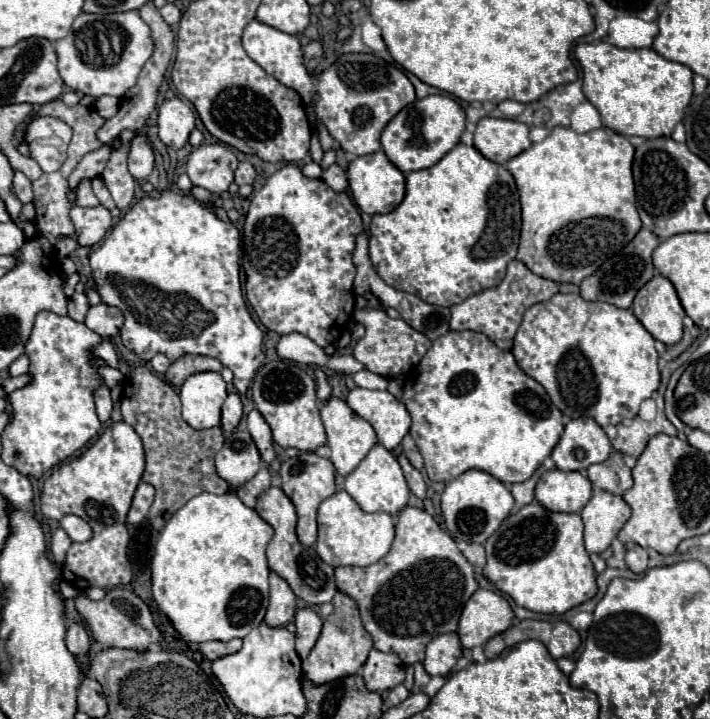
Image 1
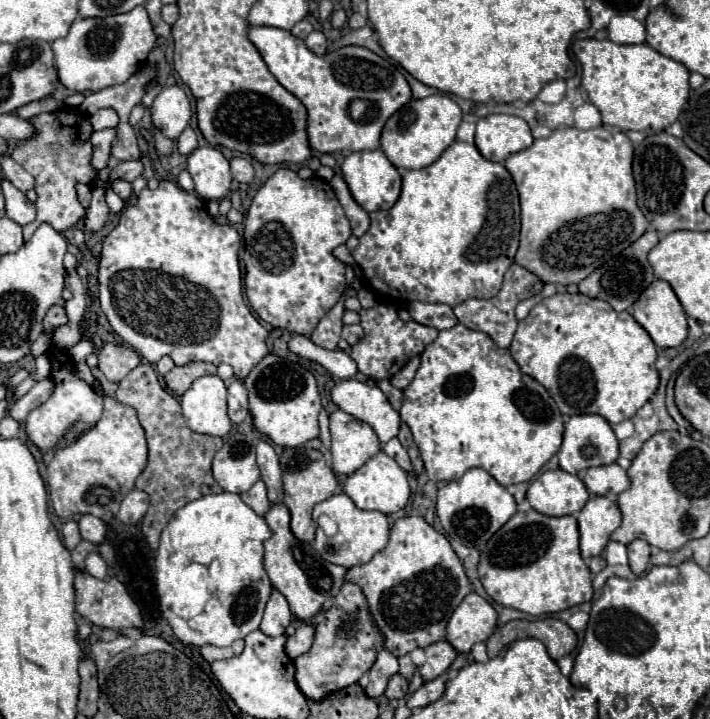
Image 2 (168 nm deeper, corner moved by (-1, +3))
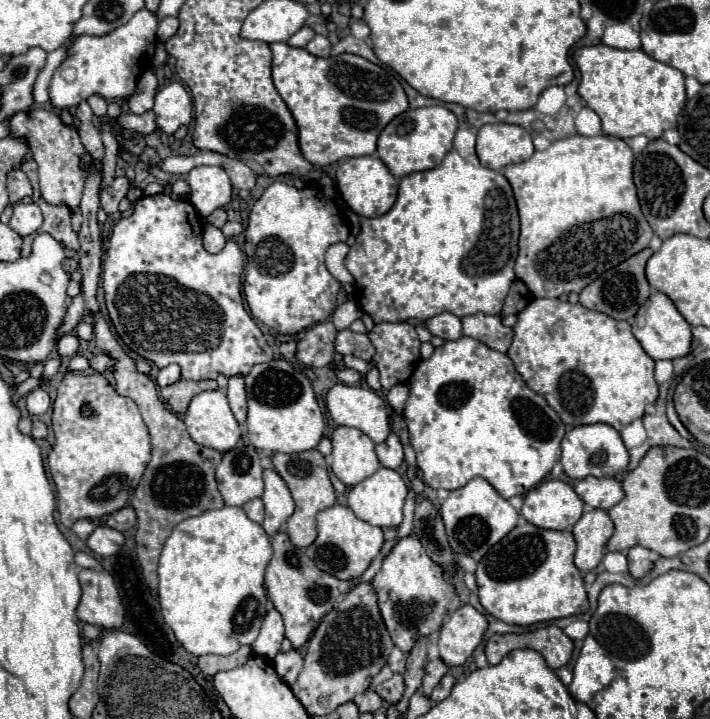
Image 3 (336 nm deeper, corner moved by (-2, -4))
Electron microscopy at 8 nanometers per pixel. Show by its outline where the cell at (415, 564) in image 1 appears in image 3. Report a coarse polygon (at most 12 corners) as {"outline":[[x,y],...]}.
{"outline":[[416,536],[372,584],[394,644],[436,632],[458,600]]}

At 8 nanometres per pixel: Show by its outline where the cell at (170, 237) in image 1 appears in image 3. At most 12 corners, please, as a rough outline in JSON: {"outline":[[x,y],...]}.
{"outline":[[142,196],[110,236],[122,342],[184,380],[272,348],[244,252],[210,254],[188,200]]}

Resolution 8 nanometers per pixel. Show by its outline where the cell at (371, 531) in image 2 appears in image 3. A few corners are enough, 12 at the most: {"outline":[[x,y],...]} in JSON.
{"outline":[[334,504],[306,556],[330,576],[362,576],[382,530]]}

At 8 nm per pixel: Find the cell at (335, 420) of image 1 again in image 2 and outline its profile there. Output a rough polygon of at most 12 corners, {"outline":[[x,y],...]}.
{"outline":[[329,415],[331,465],[351,475],[381,449],[375,431]]}

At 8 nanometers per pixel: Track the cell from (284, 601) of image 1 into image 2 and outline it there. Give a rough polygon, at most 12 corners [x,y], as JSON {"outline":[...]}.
{"outline":[[277,589],[267,601],[259,629],[269,637],[285,633],[293,613]]}

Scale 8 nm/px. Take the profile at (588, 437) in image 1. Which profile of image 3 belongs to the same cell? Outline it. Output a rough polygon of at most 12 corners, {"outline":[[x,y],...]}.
{"outline":[[608,424],[576,426],[562,440],[572,480],[614,478],[628,450]]}

